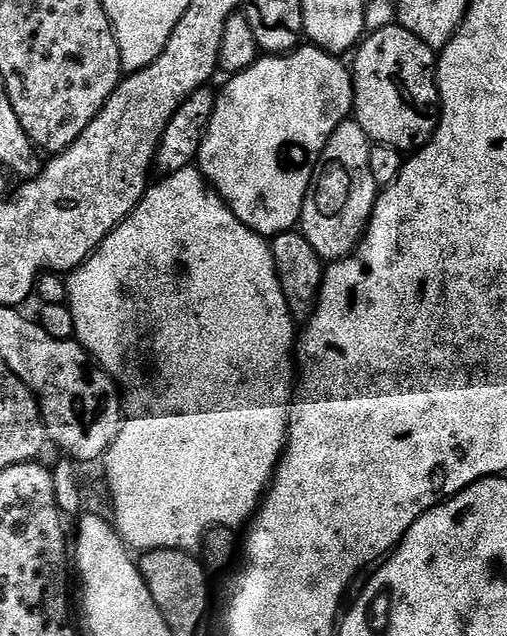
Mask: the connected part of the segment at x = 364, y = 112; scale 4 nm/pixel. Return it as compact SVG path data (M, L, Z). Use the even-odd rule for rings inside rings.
M394 23L392 25L388 25L387 27L383 27L382 29L372 30L372 32L370 32L368 34L368 36L366 36L364 38L364 40L362 40L360 42L360 44L358 44L356 46L355 54L356 53L357 53L357 58L354 59L353 65L352 65L352 61L351 61L351 72L353 75L353 112L352 112L352 116L359 123L359 127L363 127L363 131L365 132L365 134L367 134L367 136L369 136L369 140L370 140L370 142L372 142L373 145L386 145L387 147L391 147L392 149L397 149L398 151L401 152L402 155L412 155L412 154L416 153L418 149L422 149L423 146L425 146L426 143L433 138L433 136L435 135L435 131L437 130L437 125L441 121L441 95L437 91L437 59L438 59L438 54L431 47L427 47L423 43L423 39L415 39L415 35L411 35L411 31L407 31L406 29L403 28L402 25L398 25L396 23Z

